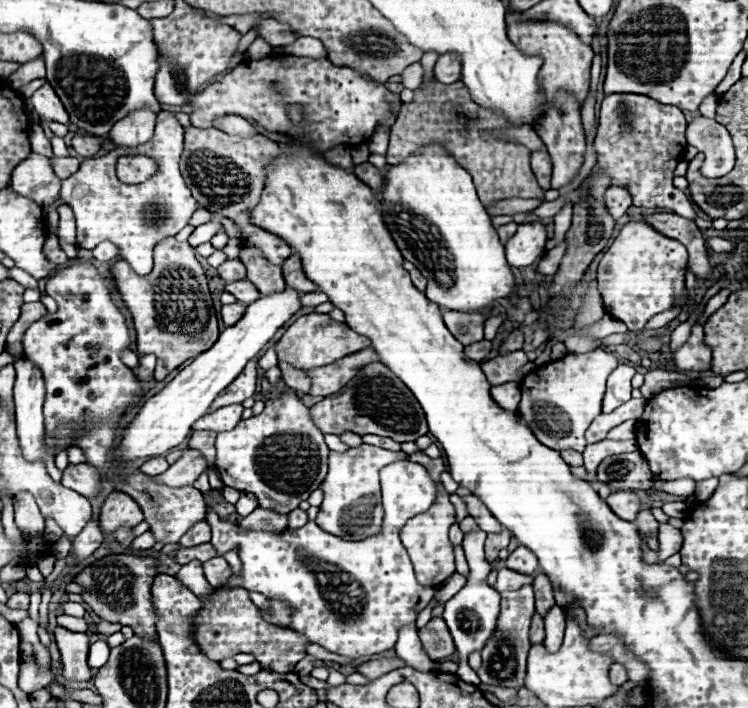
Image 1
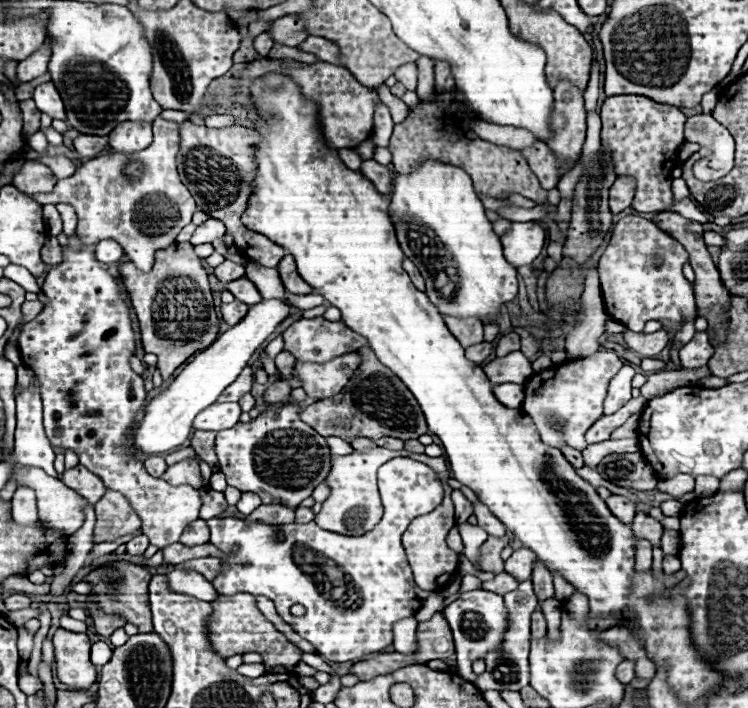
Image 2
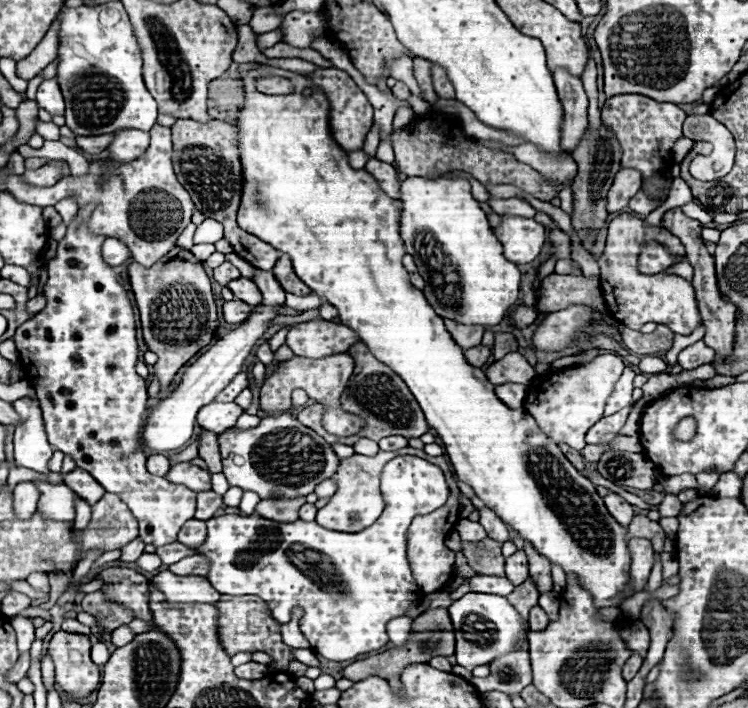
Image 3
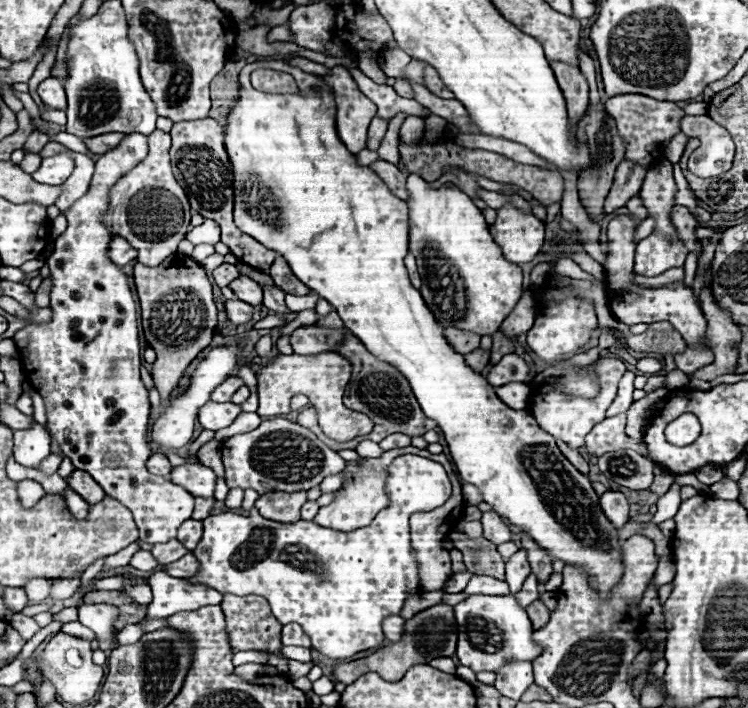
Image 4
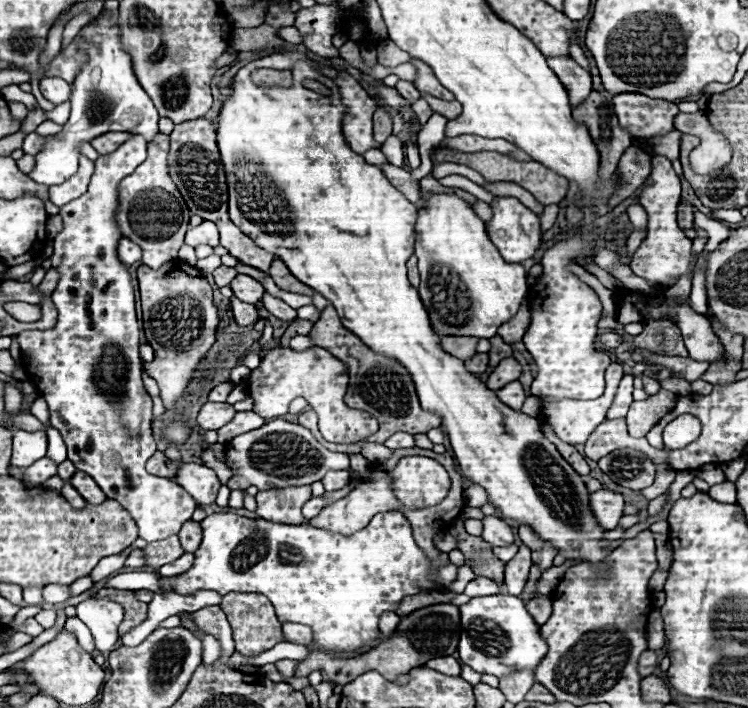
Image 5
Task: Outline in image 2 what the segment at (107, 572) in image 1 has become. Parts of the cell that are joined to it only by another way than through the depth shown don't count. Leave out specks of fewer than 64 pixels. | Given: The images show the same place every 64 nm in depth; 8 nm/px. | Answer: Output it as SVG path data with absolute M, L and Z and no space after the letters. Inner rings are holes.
M108 562L102 568L96 568L90 572L84 582L90 582L94 586L92 594L96 604L106 612L106 614L122 614L128 622L136 624L140 632L152 632L152 614L148 606L148 582L150 582L150 572L146 566L130 564L130 562Z

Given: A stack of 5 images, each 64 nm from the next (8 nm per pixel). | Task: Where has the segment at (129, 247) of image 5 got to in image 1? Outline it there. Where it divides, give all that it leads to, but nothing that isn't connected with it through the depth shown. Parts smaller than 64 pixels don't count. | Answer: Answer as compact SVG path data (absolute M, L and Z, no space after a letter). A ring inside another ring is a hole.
M100 242L92 252L94 252L94 258L100 262L110 262L118 258L118 246L114 246L112 242Z

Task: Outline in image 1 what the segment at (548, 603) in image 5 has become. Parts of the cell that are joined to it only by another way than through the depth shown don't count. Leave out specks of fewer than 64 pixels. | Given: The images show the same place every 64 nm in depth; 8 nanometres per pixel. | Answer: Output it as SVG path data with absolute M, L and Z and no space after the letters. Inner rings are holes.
M534 614L532 618L532 628L530 628L530 642L542 642L544 640L544 620L540 614Z

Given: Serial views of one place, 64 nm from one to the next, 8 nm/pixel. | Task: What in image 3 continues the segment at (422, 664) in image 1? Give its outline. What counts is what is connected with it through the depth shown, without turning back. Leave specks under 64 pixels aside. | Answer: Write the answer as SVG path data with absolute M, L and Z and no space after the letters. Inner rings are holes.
M398 616L398 618L392 618L386 626L386 632L390 636L390 642L394 642L396 646L404 644L410 636L410 626L412 626L412 618L406 618L406 616Z

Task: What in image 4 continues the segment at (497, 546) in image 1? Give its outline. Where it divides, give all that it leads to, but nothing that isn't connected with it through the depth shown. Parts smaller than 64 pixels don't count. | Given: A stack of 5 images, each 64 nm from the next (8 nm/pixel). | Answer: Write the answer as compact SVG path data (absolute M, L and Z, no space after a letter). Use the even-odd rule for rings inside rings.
M460 536L454 540L454 548L464 554L464 564L472 574L504 580L504 560L492 542L484 538Z

